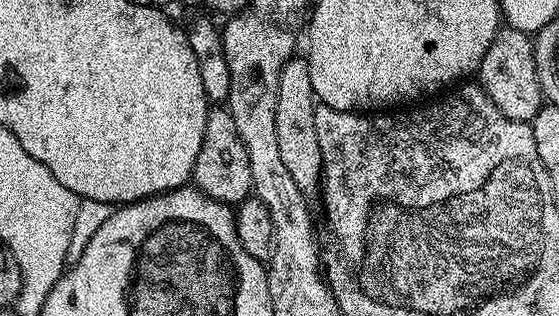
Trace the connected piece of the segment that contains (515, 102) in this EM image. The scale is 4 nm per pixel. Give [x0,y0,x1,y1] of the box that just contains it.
[479,25,543,123]

